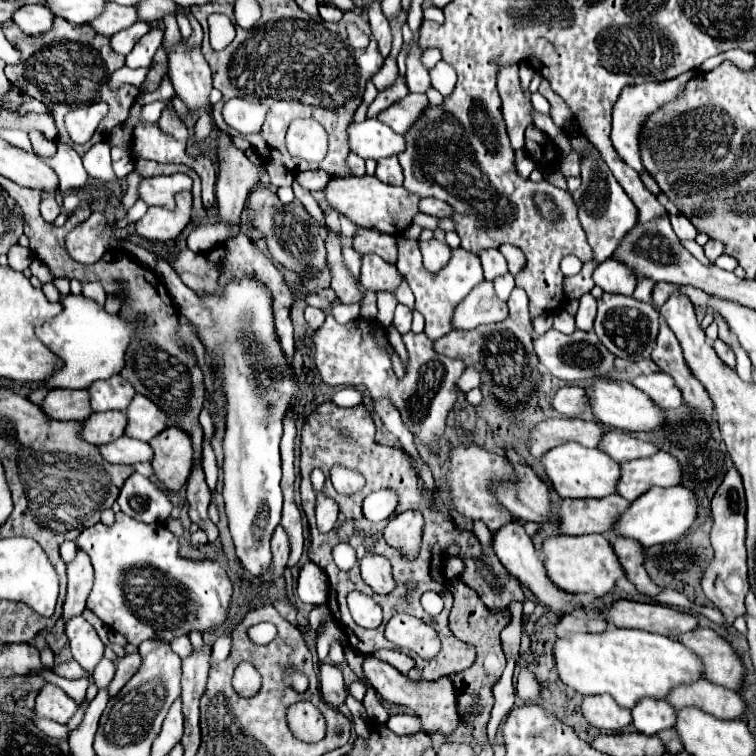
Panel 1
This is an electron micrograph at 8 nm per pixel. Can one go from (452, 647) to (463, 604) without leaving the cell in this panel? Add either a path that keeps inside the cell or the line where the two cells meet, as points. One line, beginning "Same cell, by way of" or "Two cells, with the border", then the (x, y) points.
Two cells, with the border (450, 628), (458, 640), (475, 647), (477, 650), (474, 664), (467, 670), (462, 670), (462, 672), (452, 677)

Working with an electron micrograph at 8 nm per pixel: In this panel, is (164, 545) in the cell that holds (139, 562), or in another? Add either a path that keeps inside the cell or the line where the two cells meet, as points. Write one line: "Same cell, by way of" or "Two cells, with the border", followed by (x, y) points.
Same cell, by way of (149, 546)

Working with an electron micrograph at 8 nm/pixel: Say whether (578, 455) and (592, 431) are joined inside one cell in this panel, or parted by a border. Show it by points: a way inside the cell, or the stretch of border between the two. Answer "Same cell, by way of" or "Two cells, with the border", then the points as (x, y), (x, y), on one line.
Two cells, with the border (539, 461), (552, 448), (560, 447), (568, 442), (577, 442), (586, 448), (599, 447)

